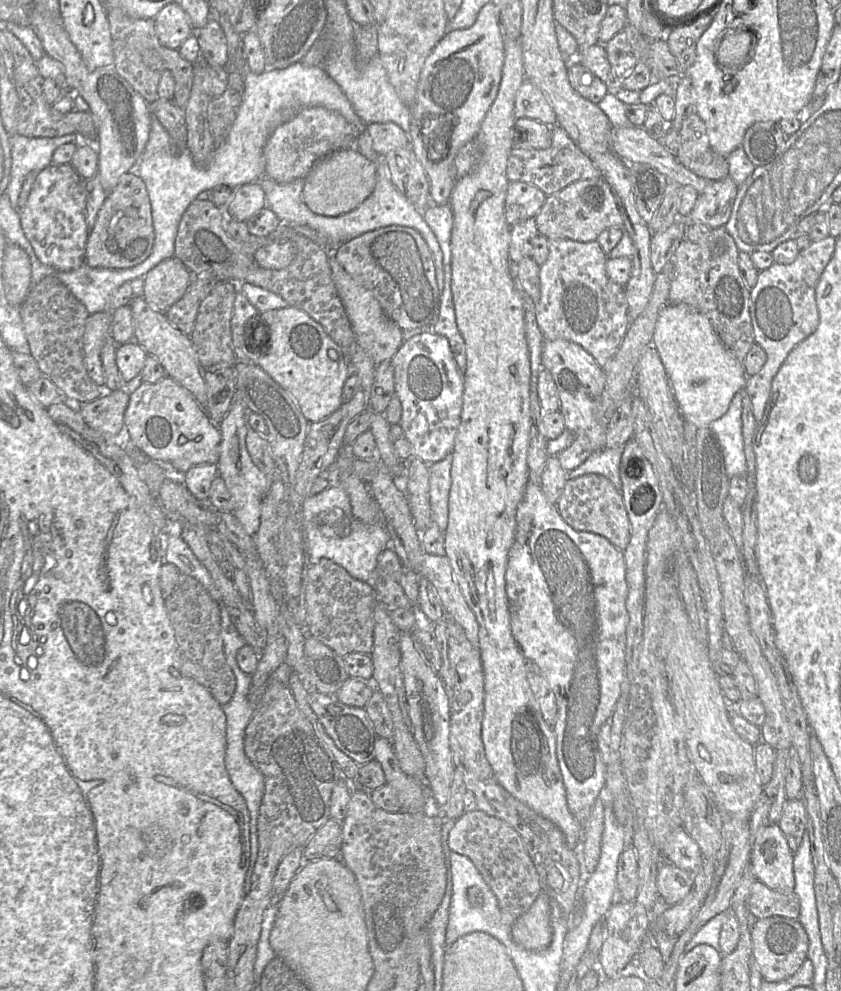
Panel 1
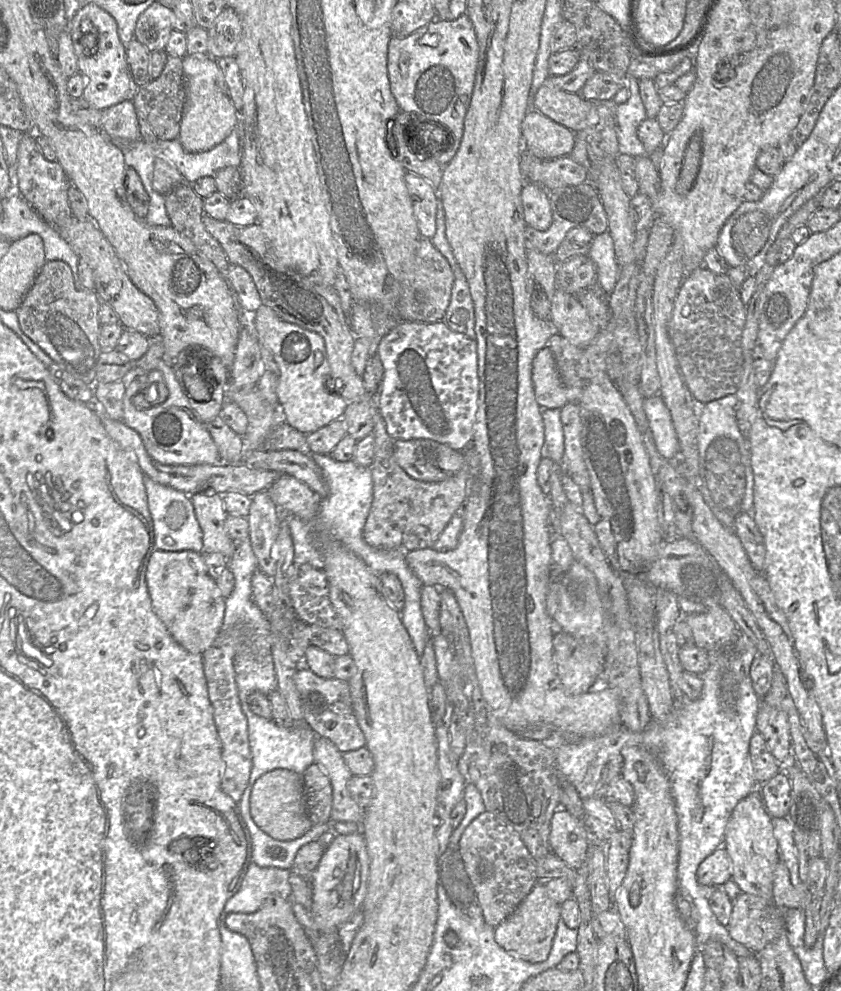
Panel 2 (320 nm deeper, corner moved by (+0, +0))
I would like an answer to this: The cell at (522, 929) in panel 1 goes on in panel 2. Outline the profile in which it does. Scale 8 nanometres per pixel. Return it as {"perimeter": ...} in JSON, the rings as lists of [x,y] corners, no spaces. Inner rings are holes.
{"perimeter":[[[536,881],[528,895],[515,910],[494,928],[494,938],[510,954],[530,963],[547,959],[560,919],[560,906],[547,894],[544,882]]]}

